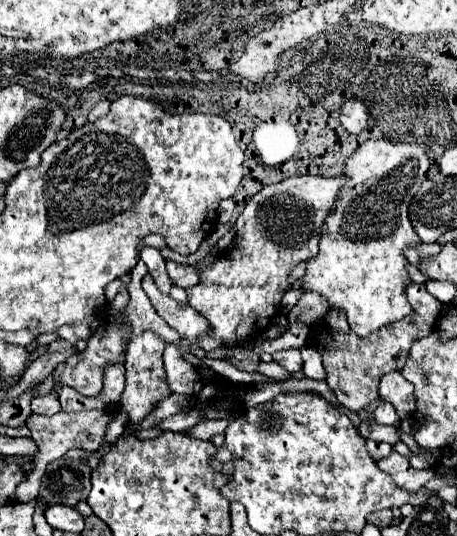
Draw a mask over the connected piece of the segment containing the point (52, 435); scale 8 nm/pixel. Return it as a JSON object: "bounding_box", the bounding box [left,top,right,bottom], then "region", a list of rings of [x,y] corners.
{"bounding_box":[18,408,114,502],"region":[[[106,408],[106,410],[88,410],[88,412],[58,412],[54,416],[38,416],[38,414],[30,414],[26,418],[26,426],[32,432],[32,440],[38,446],[38,454],[34,456],[34,468],[30,472],[30,476],[26,478],[26,482],[22,482],[18,486],[18,500],[20,502],[30,502],[38,496],[38,486],[40,486],[40,478],[44,474],[44,468],[48,462],[62,458],[70,448],[82,448],[82,450],[98,450],[100,444],[104,442],[104,430],[106,424],[112,420],[114,410]]]}

